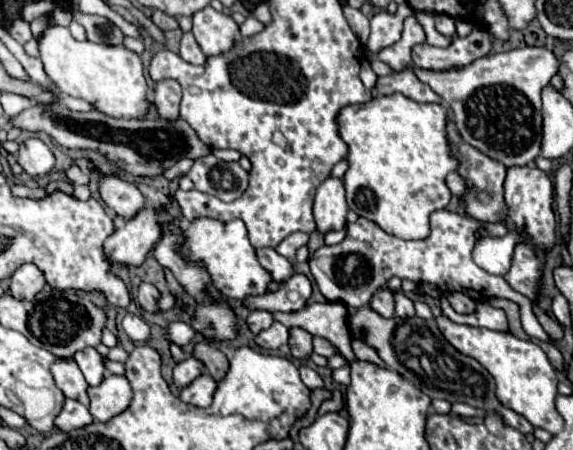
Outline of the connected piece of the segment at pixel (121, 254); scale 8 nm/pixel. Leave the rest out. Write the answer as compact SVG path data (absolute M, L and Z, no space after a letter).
M143 209L123 227L115 229L115 233L107 237L103 243L107 261L113 265L139 267L145 261L151 247L161 237L157 213L157 209Z

